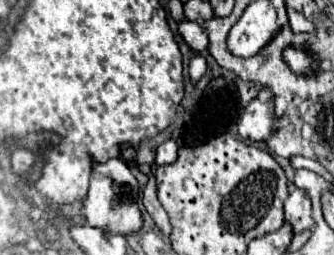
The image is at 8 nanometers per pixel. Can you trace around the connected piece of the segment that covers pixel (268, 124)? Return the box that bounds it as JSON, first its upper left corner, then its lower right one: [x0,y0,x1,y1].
[237,99,275,141]

